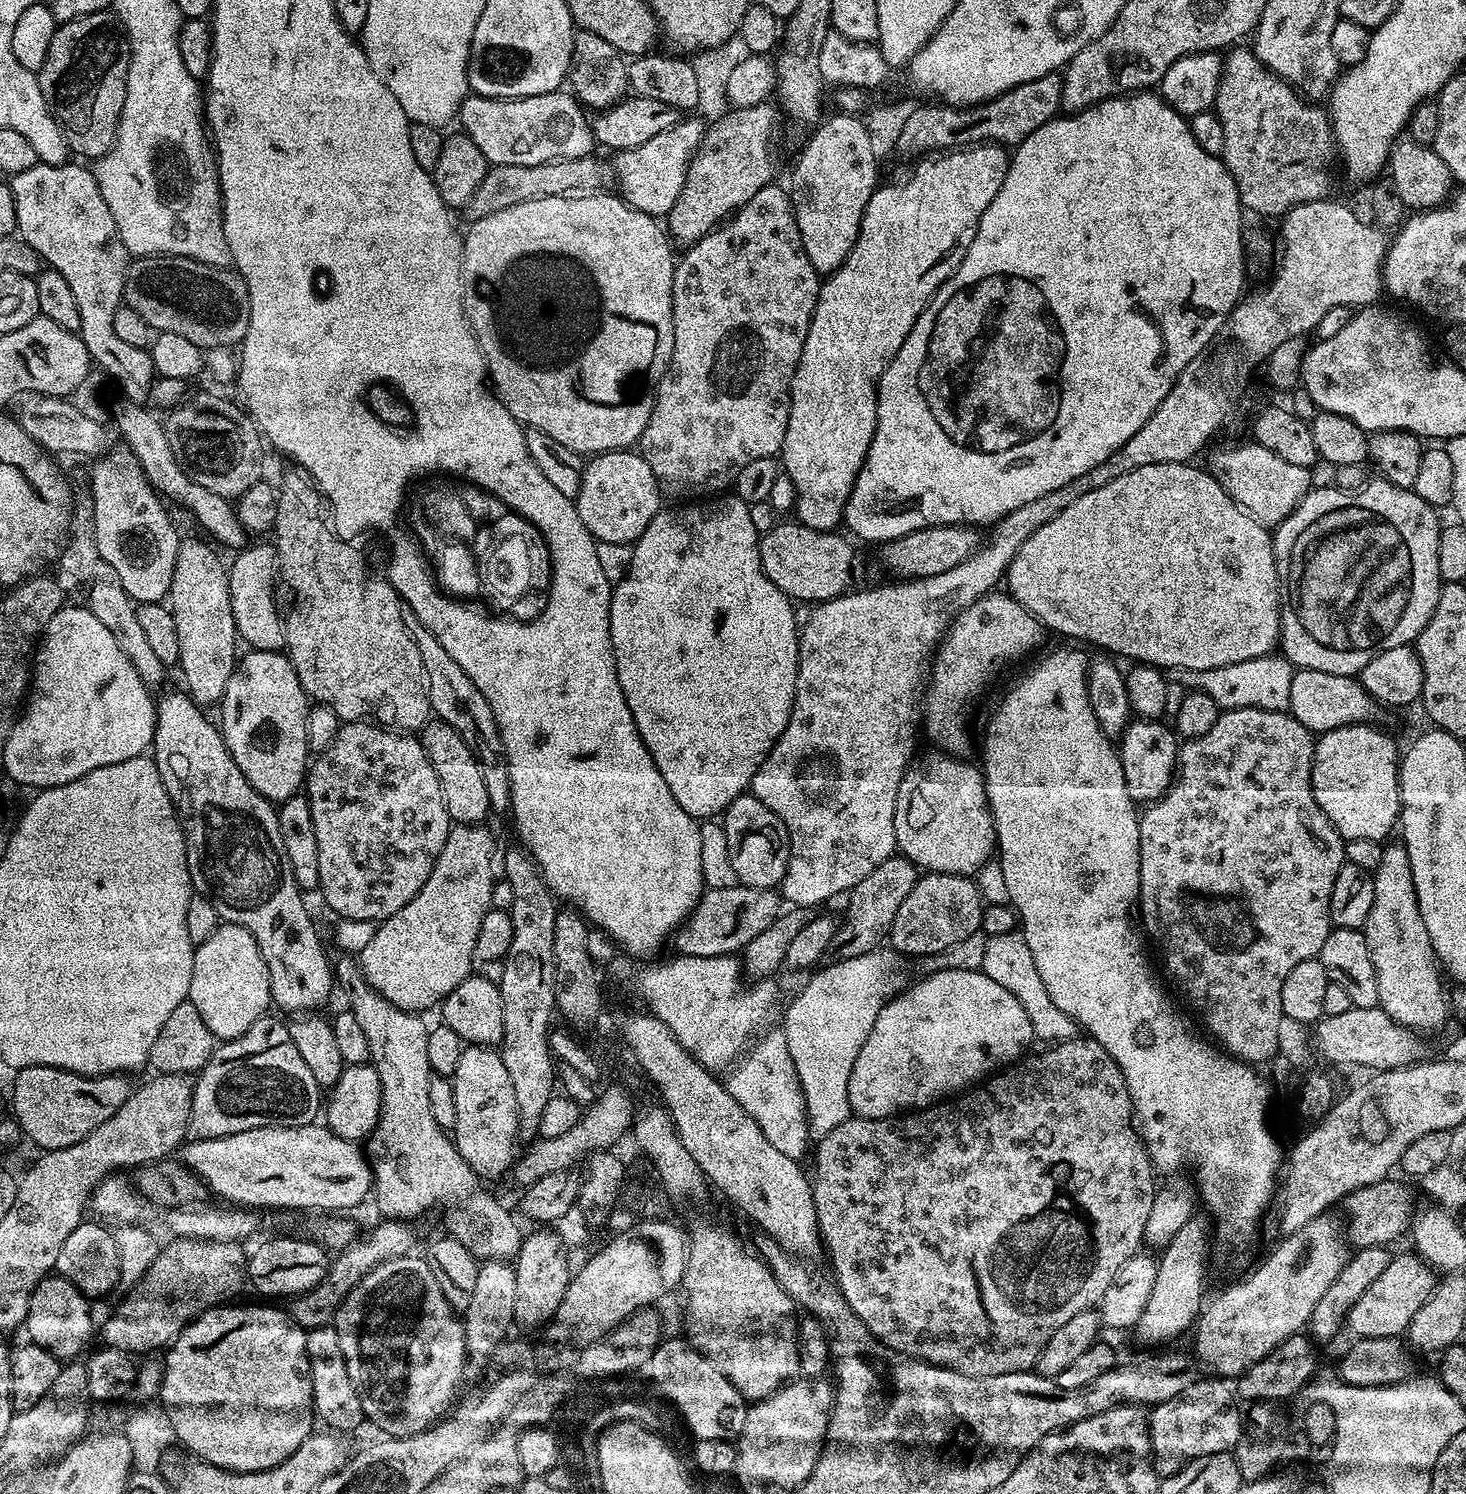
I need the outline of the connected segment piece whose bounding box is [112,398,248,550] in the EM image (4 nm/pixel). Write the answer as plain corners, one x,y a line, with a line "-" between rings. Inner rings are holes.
127,398
120,399
121,401
112,406
112,420
116,422
116,426
123,438
121,440
125,447
129,448
131,452
139,460
140,468
144,472
149,484
156,489
157,493
166,499
169,503
174,502
176,505
189,510
189,512
196,518
197,522
213,537
210,537
217,545
224,545
231,550
238,550
245,545
245,538
248,538
247,531
239,522
233,503
222,495
216,494
209,490
206,486
201,486
198,482
194,482
184,470
182,470
177,459
174,458
172,449
170,449
169,439
166,438
163,421
156,418
144,404
138,404

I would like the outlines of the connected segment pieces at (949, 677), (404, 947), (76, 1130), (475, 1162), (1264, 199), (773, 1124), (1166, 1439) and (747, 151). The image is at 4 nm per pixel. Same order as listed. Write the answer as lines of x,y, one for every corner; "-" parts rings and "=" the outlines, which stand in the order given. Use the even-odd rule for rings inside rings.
993,590
987,596
978,597
969,608
963,608
944,634
934,655
930,660
930,679
926,684
926,696
928,692
928,705
922,708
922,728
928,731
928,736
933,740
935,747
945,754
951,754
957,758
965,755
968,748
968,724
964,719
968,716
968,707
975,696
984,692
984,687
992,680
992,675
1003,664
1024,656
1027,652
1035,653
1041,647
1040,643
1046,637
1045,629
1036,617
1029,614
1024,607
1012,599
1004,590
=
453,823
448,830
448,837
442,846
442,854
434,862
434,870
430,870
430,878
394,914
389,920
383,921
377,927
373,940
366,945
366,950
358,954
358,967
364,975
364,981
386,998
386,1002
394,1002
407,1012
417,1014
427,1013
427,1008
435,1009
458,986
473,975
476,960
476,943
478,930
482,926
482,918
494,906
492,895
496,892
496,876
498,880
498,852
496,856
496,836
483,823
458,824
=
50,1066
21,1068
12,1080
11,1115
20,1124
20,1131
37,1144
37,1149
65,1148
82,1142
106,1118
118,1114
120,1107
132,1097
134,1084
124,1074
111,1076
79,1076
=
468,1046
465,1047
462,1058
458,1058
458,1070
450,1078
452,1089
454,1090
454,1107
458,1110
458,1118
454,1129
454,1143
457,1150
462,1154
462,1158
468,1165
476,1171
477,1176
487,1178
487,1176
500,1176
511,1169
517,1155
518,1147
516,1148
516,1136
520,1132
520,1115
516,1109
516,1099
514,1098
514,1086
510,1082
510,1073
506,1070
506,1062
502,1062
499,1051
492,1046
=
1244,46
1233,47
1227,53
1229,56
1225,55
1223,57
1224,73
1220,76
1220,85
1218,86
1218,94
1216,95
1216,103
1214,105
1214,111
1218,114
1218,118
1222,118
1222,130
1224,132
1222,145
1224,155
1222,159
1226,170
1230,170
1230,174
1234,178
1234,186
1238,186
1241,205
1247,211
1249,208
1250,211
1257,212
1260,216
1276,216
1275,218
1280,218
1283,217
1284,213
1289,212
1293,204
1301,204
1310,200
1322,200
1329,195
1328,187
1332,184
1332,167
1338,164
1338,149
1325,109
1319,103
1309,102
1307,99
1302,98
1300,93
1291,84
1287,84
1281,76
1274,75
1257,58
1255,51
1251,47
1240,47
=
776,1030
776,1032
766,1033
753,1046
752,1053
729,1074
728,1080
726,1079
726,1087
728,1093
738,1102
738,1106
742,1106
742,1110
746,1110
746,1114
750,1114
750,1118
754,1118
754,1122
758,1122
758,1130
762,1130
762,1134
766,1134
767,1140
777,1150
782,1150
782,1154
786,1154
786,1158
800,1162
803,1161
802,1158
807,1152
809,1155
808,1111
802,1094
802,1086
798,1082
798,1070
794,1070
794,1058
790,1058
790,1050
786,1046
783,1031
=
1224,1378
1197,1379
1182,1394
1155,1405
1148,1417
1152,1462
1161,1477
1173,1476
1192,1460
1232,1452
1241,1443
1240,1408
1233,1385
-
1237,1404
1237,1405
1236,1405
=
765,102
749,108
732,108
721,120
707,125
704,139
688,162
678,200
666,217
667,231
677,245
687,246
701,240
729,213
750,202
758,190
773,183
772,139
776,136
777,109
770,105

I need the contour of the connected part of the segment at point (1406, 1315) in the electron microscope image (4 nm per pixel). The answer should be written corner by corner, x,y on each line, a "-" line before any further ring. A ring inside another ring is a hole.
1415,1254
1409,1256
1393,1255
1390,1266
1378,1274
1378,1279
1366,1286
1366,1294
1350,1306
1346,1319
1346,1328
1353,1333
1353,1337
1365,1340
1366,1338
1393,1338
1407,1333
1410,1326
1410,1318
1418,1314
1418,1309
1434,1287
1432,1272
1424,1265
1425,1261
-
1400,1332
1400,1333
1399,1333

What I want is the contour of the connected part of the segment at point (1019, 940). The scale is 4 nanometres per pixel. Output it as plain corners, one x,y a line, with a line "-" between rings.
1017,930
1010,934
998,934
987,937
983,941
984,949
980,952
979,971
986,973
998,986
1010,990
1018,1002
1022,1002
1022,1010
1026,1010
1026,1018
1030,1018
1032,1035
1037,1041
1059,1042
1062,1040
1075,1040
1078,1036
1078,1025
1071,1020
1058,1006
1054,1006
1046,986
1042,983
1042,977
1038,974
1038,966
1034,966
1034,954
1030,954
1030,946
1026,946
1026,938
1023,931

